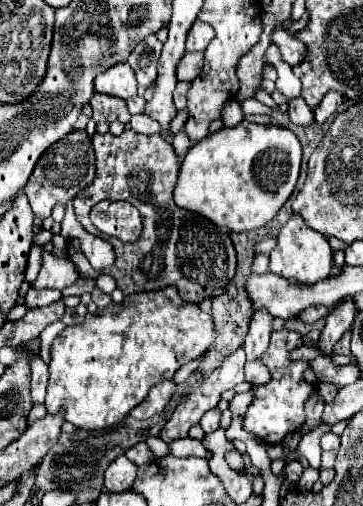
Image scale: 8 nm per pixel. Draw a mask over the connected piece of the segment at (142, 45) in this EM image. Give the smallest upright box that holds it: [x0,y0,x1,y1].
[127,36,161,86]

